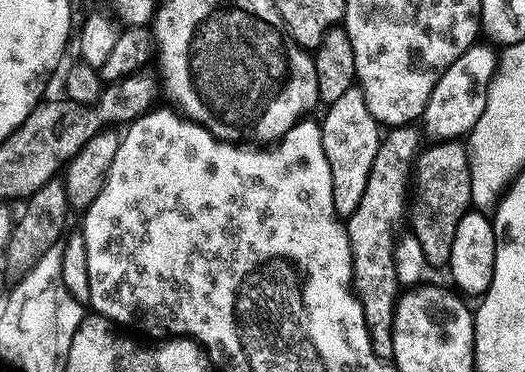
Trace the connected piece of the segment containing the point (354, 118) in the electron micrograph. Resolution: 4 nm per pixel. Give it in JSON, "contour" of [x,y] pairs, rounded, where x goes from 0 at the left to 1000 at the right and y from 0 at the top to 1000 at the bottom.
{"contour":[[[676,226],[648,258],[648,269],[619,288],[621,309],[610,317],[617,419],[625,419],[625,452],[632,452],[632,538],[648,581],[678,570],[693,505],[701,505],[701,462],[709,462],[709,430],[716,430],[724,379],[724,333],[701,301],[688,231]]]}

